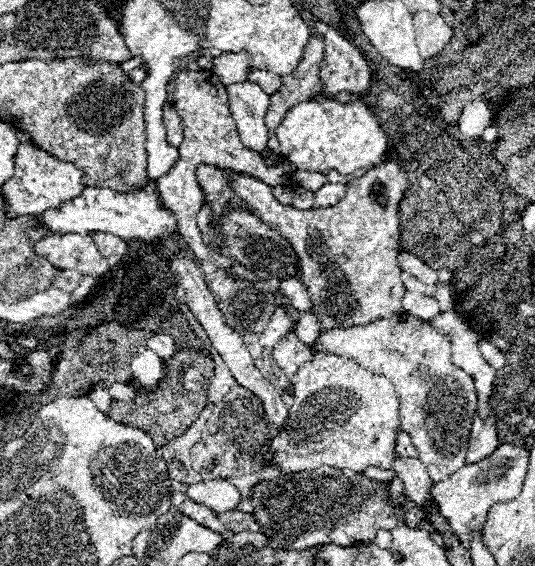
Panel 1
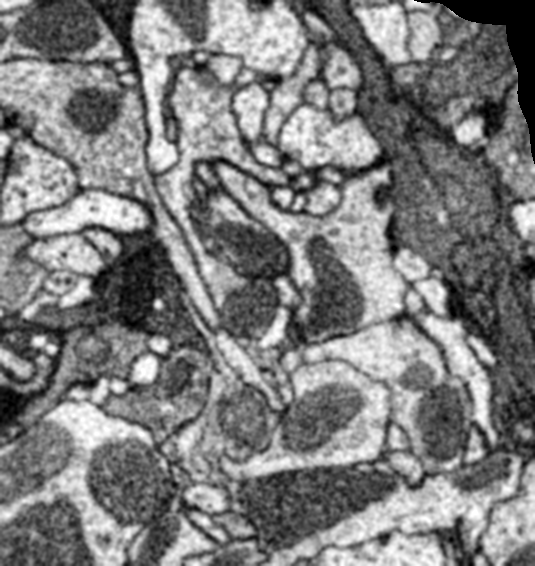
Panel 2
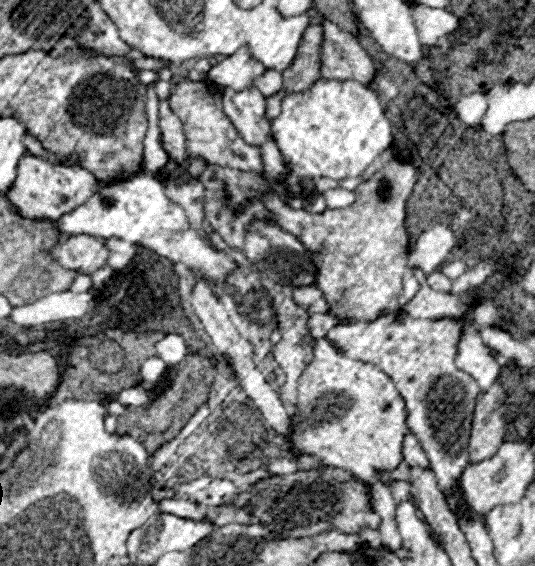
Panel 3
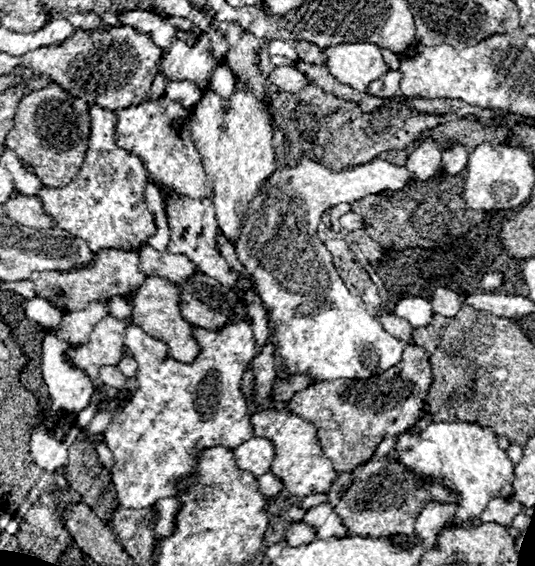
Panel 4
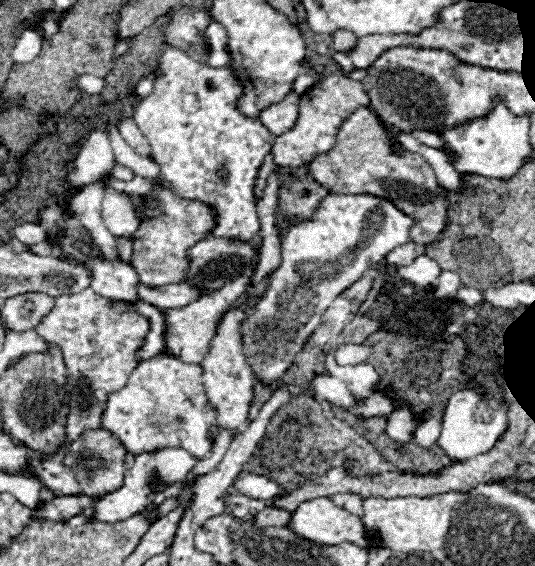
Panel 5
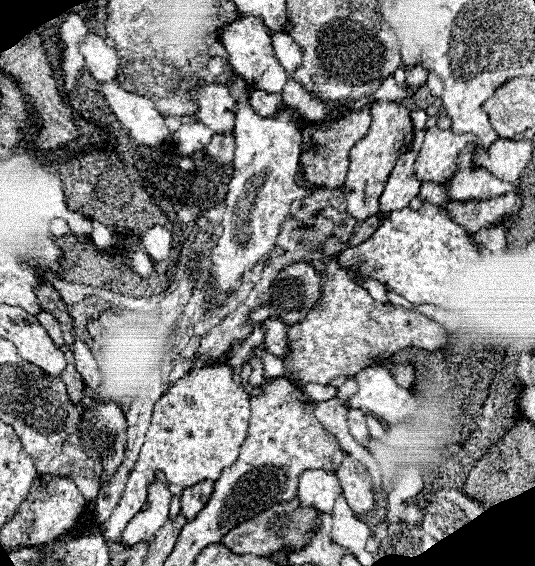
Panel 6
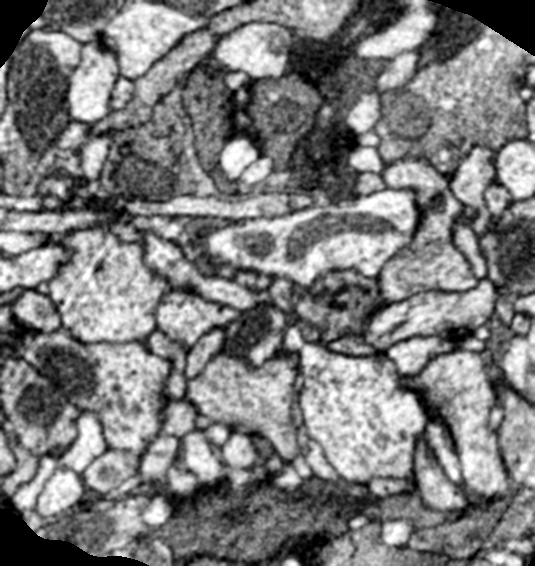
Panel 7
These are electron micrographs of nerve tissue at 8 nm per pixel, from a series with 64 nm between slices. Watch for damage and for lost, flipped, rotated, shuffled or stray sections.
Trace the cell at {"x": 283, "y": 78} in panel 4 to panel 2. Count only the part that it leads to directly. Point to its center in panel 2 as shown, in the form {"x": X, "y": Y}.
{"x": 207, "y": 498}

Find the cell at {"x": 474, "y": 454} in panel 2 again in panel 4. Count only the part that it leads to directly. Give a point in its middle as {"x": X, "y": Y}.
{"x": 49, "y": 130}

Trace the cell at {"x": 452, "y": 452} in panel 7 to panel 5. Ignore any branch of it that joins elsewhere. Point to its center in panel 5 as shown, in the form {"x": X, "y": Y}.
{"x": 217, "y": 36}

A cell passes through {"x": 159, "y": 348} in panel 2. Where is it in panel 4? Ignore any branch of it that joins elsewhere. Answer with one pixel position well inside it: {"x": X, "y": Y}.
{"x": 350, "y": 220}

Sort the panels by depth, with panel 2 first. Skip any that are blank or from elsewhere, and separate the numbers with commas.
2, 1, 3, 6, 7, 5, 4

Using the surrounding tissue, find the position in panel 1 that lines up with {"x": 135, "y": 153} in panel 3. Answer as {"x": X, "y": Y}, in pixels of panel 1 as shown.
{"x": 136, "y": 152}

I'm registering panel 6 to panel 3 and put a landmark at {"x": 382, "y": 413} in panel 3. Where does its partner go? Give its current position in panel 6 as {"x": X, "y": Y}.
{"x": 211, "y": 446}

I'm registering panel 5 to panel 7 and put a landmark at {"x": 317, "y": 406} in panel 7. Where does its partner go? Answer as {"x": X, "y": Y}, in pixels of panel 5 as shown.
{"x": 196, "y": 172}

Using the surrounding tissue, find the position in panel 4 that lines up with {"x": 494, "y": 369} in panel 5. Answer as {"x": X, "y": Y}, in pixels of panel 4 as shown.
{"x": 508, "y": 233}

